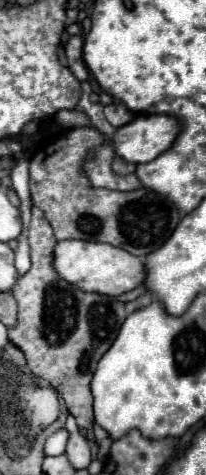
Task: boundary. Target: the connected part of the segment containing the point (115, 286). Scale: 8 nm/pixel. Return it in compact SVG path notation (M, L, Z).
M63 240L57 242L53 250L53 268L55 272L75 288L83 292L95 292L103 296L119 296L125 294L145 280L143 260L119 250L115 246L99 244L99 242L83 242L83 240Z

